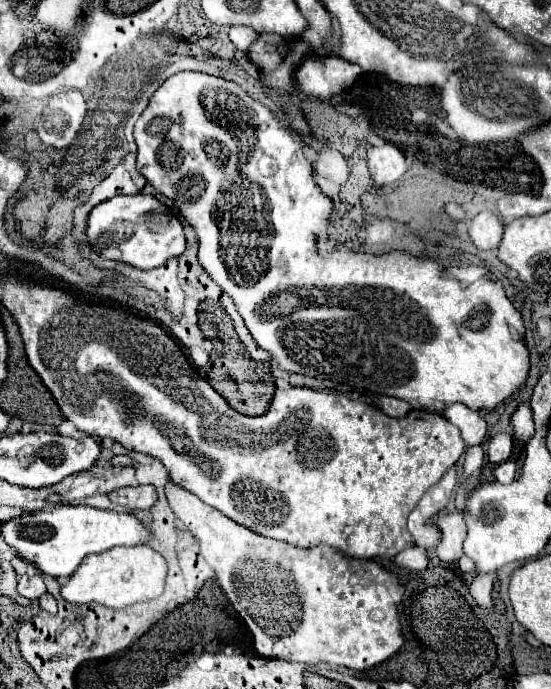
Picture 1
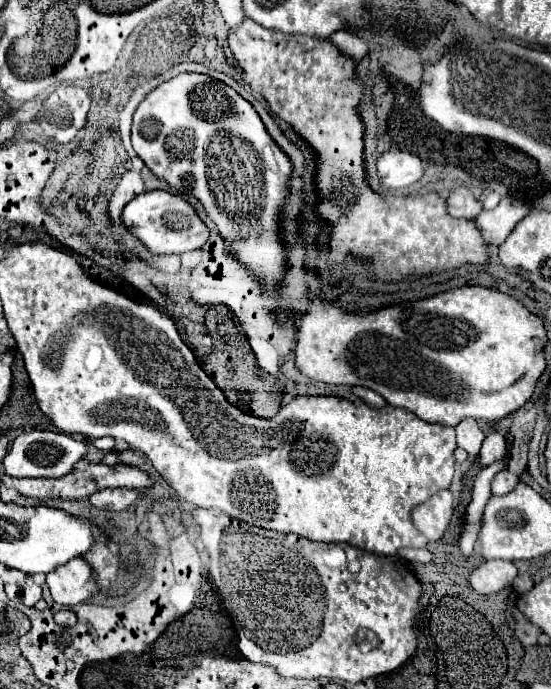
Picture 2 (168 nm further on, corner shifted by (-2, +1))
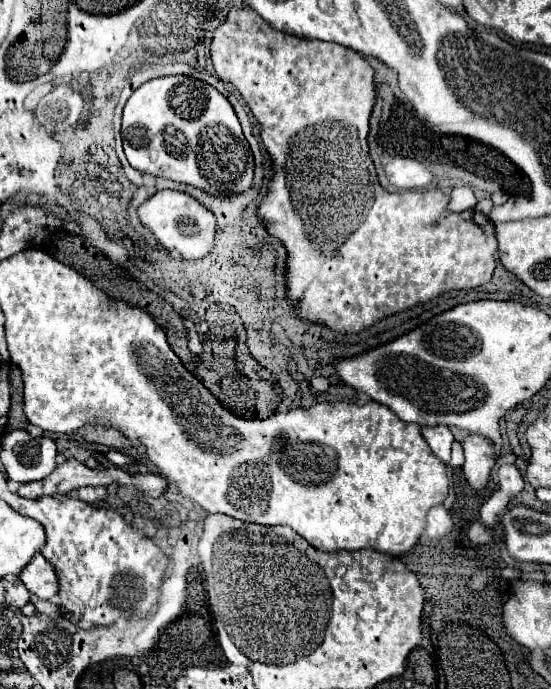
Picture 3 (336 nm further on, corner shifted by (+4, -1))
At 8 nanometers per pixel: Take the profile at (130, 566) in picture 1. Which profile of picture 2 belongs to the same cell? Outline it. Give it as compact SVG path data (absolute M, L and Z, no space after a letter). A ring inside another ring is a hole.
M73 558L73 562L47 574L47 586L57 604L75 606L99 592L93 566L85 558Z

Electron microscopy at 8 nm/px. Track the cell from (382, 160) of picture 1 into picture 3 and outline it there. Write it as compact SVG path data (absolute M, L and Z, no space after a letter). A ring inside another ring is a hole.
M393 158L385 166L385 174L389 182L401 190L411 190L411 188L423 188L431 182L433 174L415 158Z

